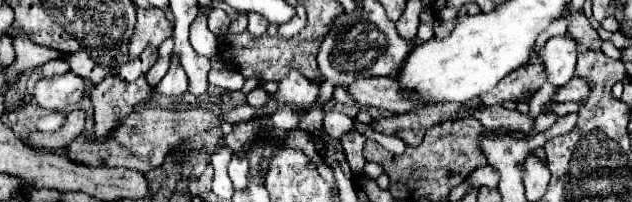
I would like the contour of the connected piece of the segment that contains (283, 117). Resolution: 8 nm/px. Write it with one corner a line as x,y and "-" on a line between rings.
284,107
282,111
276,111
276,113
272,115
272,121
274,121
274,127
290,131
290,129
296,129
296,123
298,123
298,119
300,119
302,115
304,115
304,113
296,113
296,111
292,111
290,107

